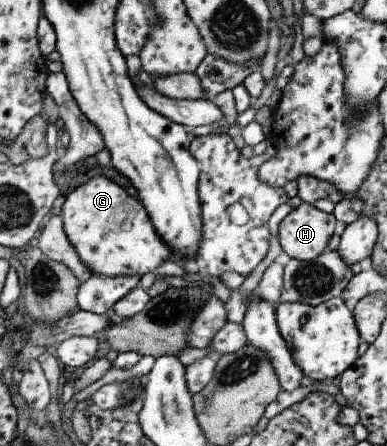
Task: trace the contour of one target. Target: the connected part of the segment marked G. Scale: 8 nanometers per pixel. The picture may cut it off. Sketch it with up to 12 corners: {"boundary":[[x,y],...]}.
{"boundary":[[96,176],[60,215],[93,275],[142,277],[173,252],[145,207]]}

